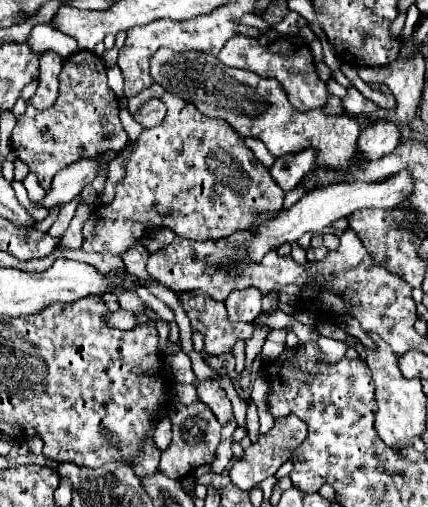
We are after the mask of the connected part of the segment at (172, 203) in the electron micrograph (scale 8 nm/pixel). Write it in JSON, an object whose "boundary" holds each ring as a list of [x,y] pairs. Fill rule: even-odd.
{"boundary":[[[153,84],[136,96],[141,106],[151,98],[159,98],[167,106],[167,116],[157,128],[147,128],[141,132],[137,138],[137,148],[127,162],[127,176],[117,184],[115,200],[99,206],[83,224],[81,248],[85,252],[123,256],[131,246],[135,246],[143,232],[157,226],[167,226],[175,234],[193,240],[219,240],[237,230],[247,230],[257,212],[281,210],[285,192],[275,184],[269,170],[255,160],[243,138],[225,120],[203,116],[195,104],[181,100],[159,84]]]}

